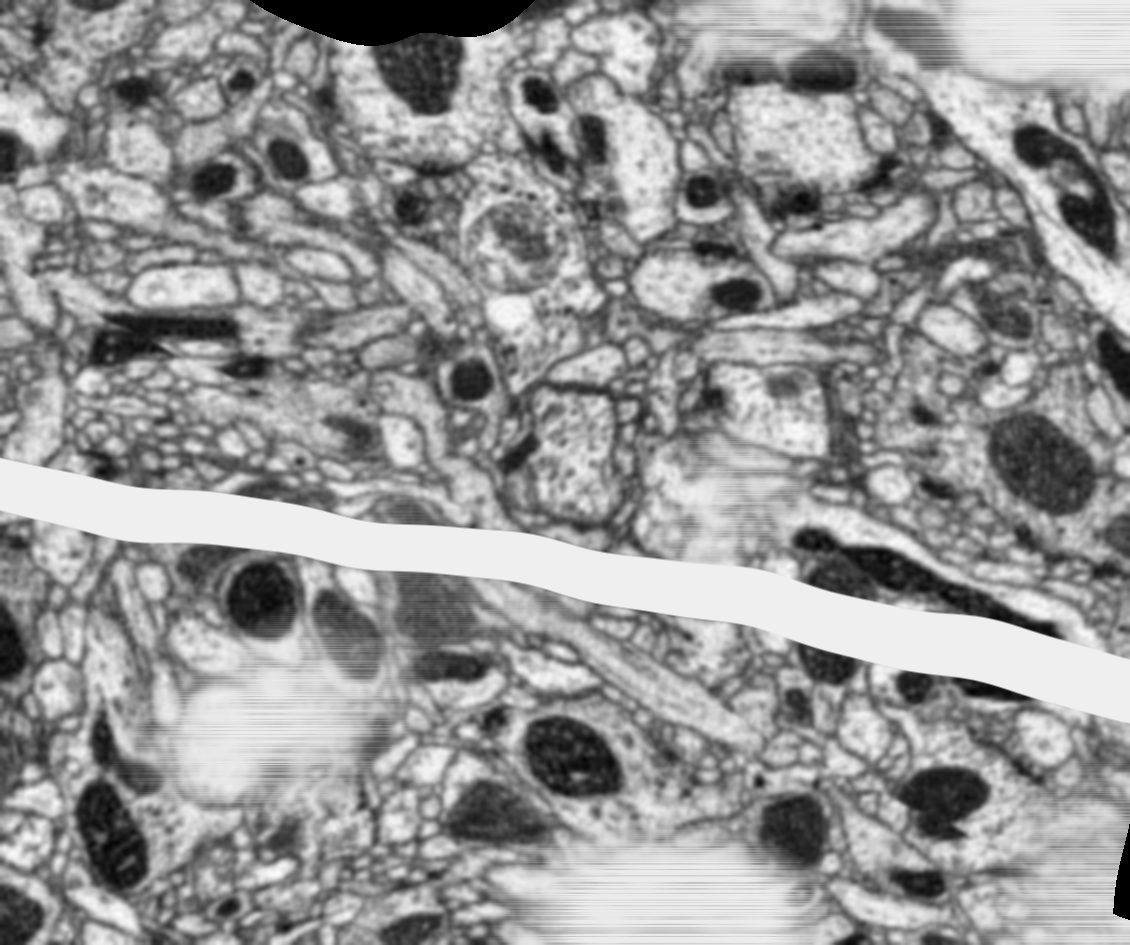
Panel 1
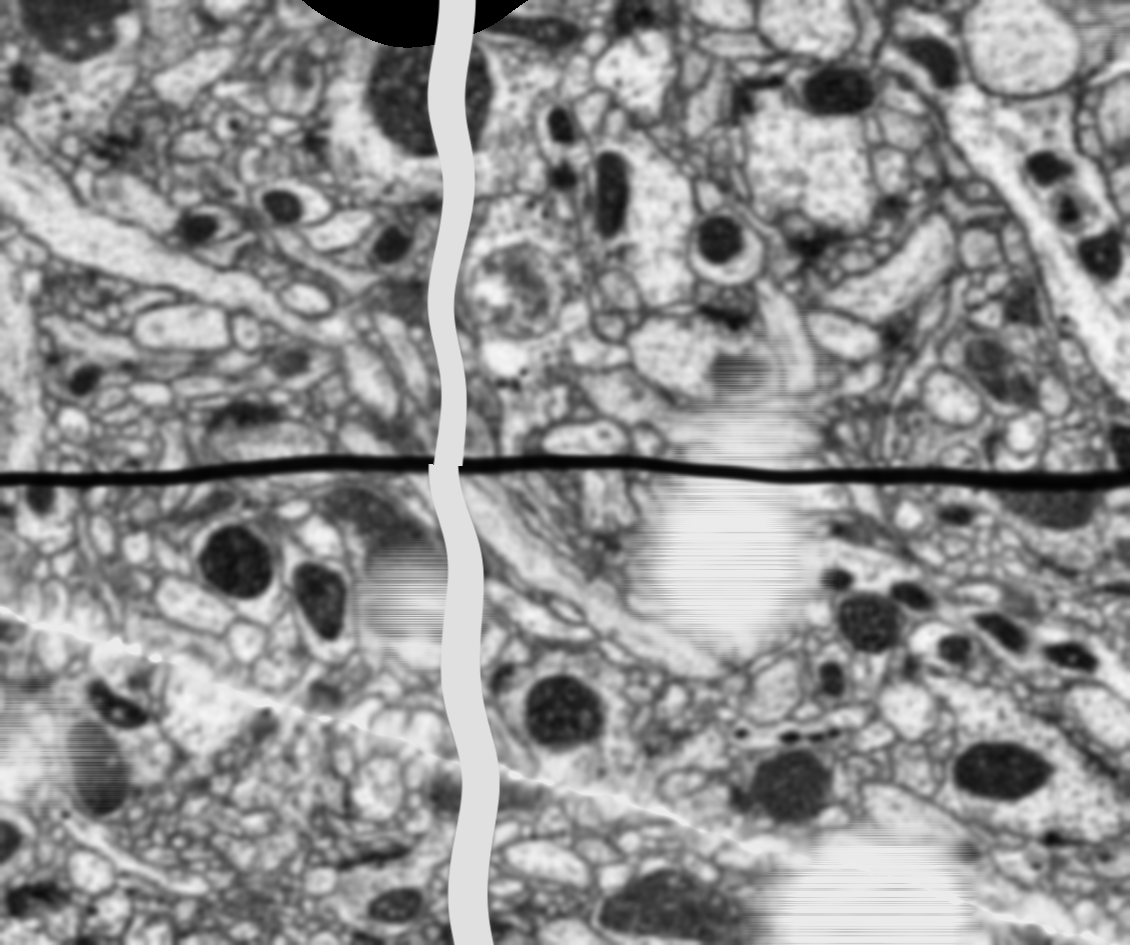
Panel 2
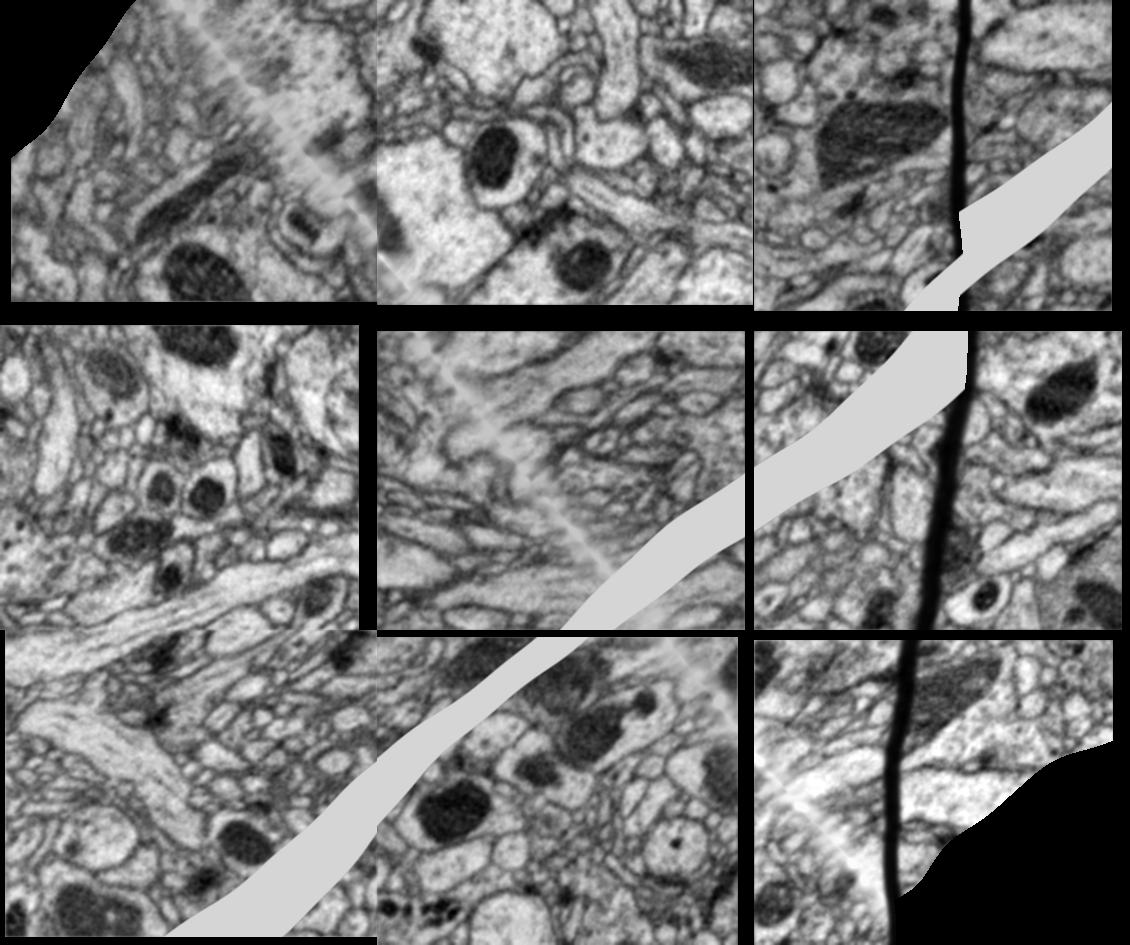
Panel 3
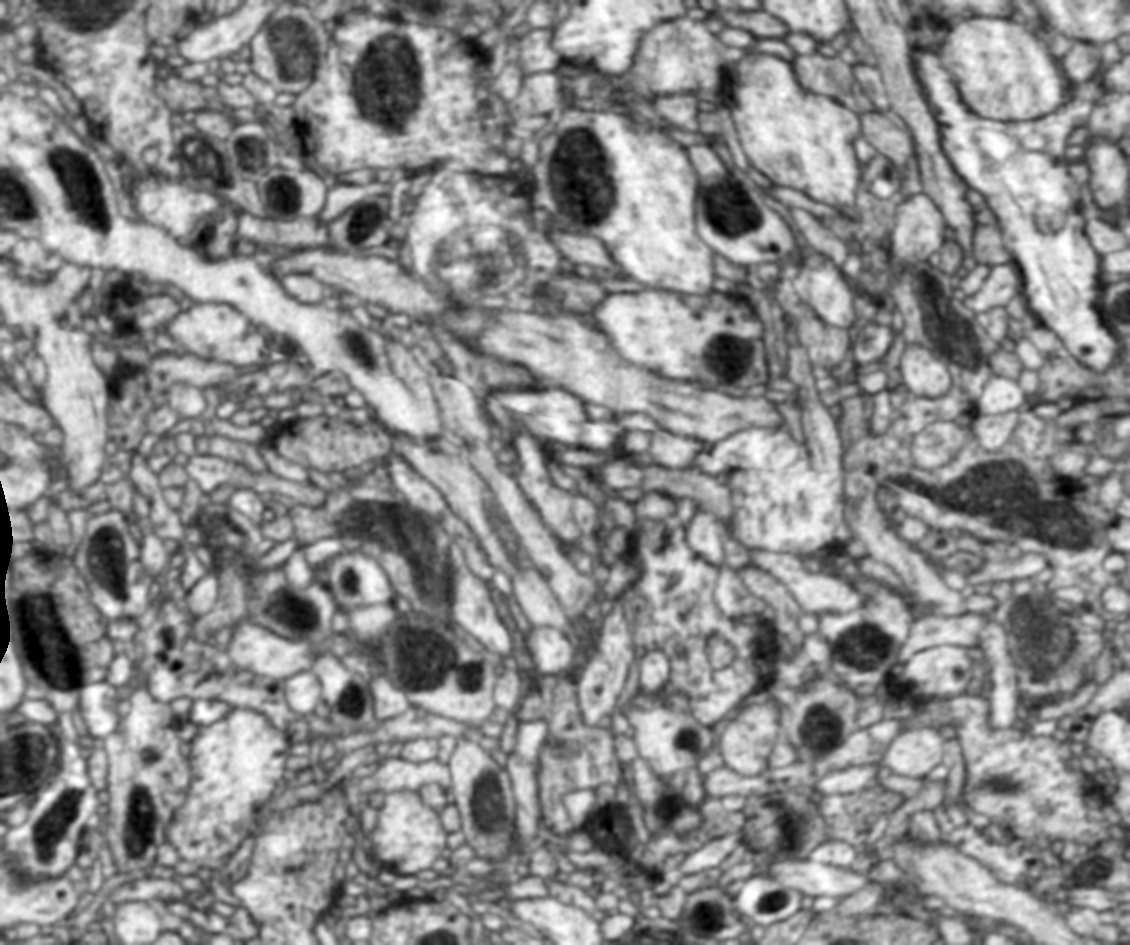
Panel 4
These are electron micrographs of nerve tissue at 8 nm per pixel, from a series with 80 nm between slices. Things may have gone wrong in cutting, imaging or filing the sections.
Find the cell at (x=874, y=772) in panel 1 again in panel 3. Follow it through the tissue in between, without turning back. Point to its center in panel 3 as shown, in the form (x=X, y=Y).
(x=995, y=451)

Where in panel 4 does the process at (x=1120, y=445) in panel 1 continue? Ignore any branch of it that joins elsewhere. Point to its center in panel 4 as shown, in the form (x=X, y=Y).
(x=1125, y=537)

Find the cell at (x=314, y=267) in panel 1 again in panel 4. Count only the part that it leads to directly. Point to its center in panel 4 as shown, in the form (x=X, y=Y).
(x=304, y=289)

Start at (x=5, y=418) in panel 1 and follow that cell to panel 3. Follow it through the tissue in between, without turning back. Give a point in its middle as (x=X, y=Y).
(x=143, y=871)

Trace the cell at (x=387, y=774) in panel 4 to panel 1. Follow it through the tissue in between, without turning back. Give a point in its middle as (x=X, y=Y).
(x=426, y=766)

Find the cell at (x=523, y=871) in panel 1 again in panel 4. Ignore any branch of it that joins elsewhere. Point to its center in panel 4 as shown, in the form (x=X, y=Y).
(x=572, y=930)

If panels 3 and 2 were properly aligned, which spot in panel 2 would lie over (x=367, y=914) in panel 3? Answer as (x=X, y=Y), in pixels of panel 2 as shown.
(x=79, y=571)

